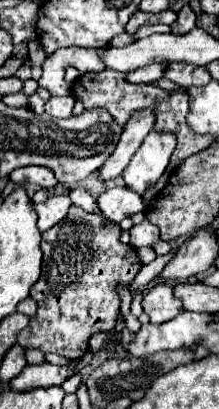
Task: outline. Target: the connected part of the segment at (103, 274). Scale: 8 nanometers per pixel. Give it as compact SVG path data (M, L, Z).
M71 207L67 217L59 225L43 233L43 269L39 281L31 289L31 297L37 301L39 309L37 315L29 321L29 325L17 335L17 343L23 349L39 349L43 353L57 353L69 359L81 359L85 351L89 351L89 337L93 333L109 331L115 327L121 307L117 287L129 287L143 267L135 247L121 243L119 237L121 231L117 223L109 223L101 215L87 213L81 207Z

